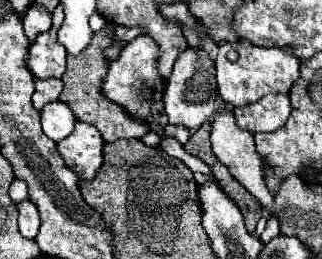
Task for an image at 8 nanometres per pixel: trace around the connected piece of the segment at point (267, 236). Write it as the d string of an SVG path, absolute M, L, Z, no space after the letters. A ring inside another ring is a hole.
M268 219L266 231L262 233L260 241L262 241L262 243L268 243L270 239L274 239L274 237L278 237L278 235L280 235L280 223L278 223L278 219Z

